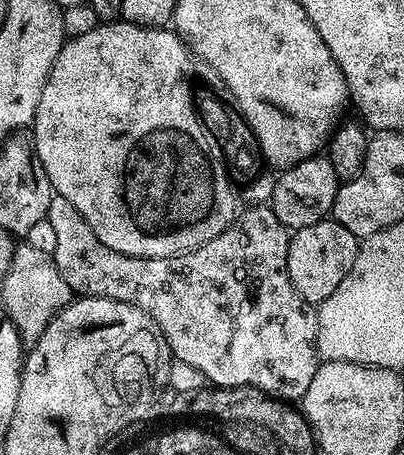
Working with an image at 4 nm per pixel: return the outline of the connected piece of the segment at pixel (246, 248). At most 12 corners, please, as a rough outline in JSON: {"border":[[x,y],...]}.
{"border":[[53,193],[73,294],[158,323],[169,354],[228,391],[296,403],[316,309],[259,203],[176,257],[110,251]]}

